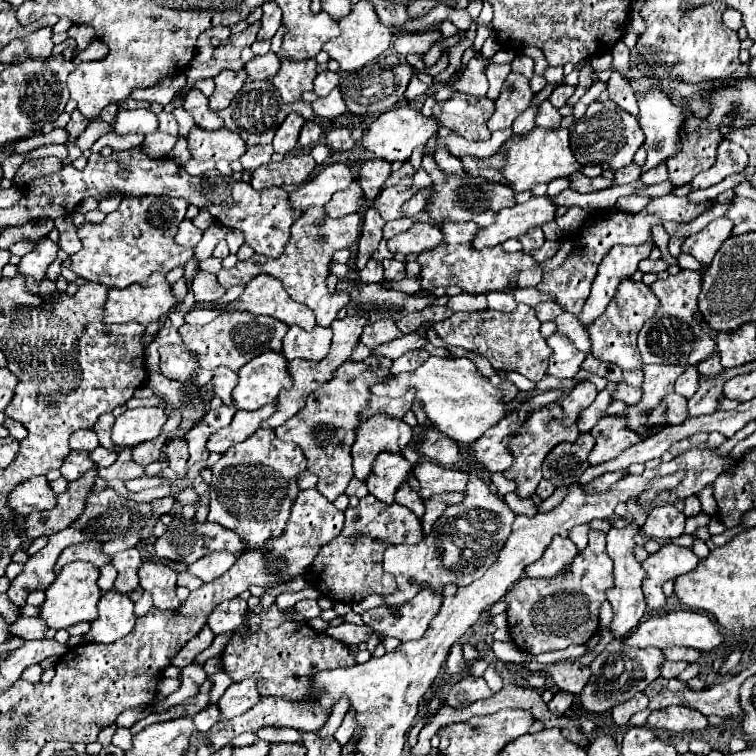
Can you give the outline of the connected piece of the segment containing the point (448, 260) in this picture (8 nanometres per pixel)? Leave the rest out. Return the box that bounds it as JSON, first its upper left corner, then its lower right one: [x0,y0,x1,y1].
[417,221,535,293]

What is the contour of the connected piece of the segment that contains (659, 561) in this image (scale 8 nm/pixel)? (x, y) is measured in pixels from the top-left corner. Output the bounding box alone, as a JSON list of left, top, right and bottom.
[643,543,699,609]

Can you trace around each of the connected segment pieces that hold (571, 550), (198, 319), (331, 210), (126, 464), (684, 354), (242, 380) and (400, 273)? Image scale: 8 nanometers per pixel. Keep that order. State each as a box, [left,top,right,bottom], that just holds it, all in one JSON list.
[[525,535,577,579],[185,309,217,325],[325,179,363,217],[99,449,143,479],[637,265,717,365],[233,353,291,411],[381,259,405,281]]

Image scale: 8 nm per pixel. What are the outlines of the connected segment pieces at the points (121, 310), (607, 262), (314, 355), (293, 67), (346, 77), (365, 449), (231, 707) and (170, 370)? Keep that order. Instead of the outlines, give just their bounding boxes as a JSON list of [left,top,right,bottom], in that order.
[[103,273,175,327],[577,243,653,327],[283,327,331,361],[273,59,317,103],[339,59,411,115],[351,415,413,481],[217,677,263,719],[159,347,197,381]]

